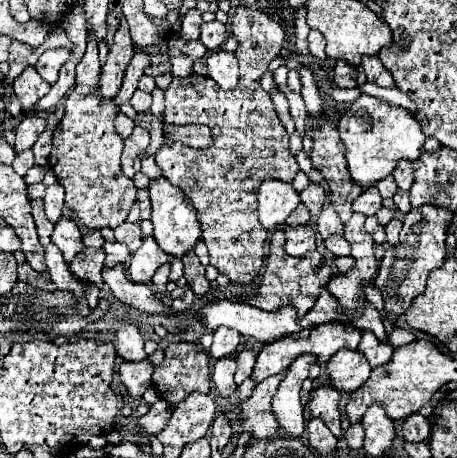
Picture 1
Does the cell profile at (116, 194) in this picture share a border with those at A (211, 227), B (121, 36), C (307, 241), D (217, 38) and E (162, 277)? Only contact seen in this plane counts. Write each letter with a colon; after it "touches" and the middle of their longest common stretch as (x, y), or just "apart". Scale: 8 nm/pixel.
A: apart
B: touches (98, 87)
C: apart
D: apart
E: apart

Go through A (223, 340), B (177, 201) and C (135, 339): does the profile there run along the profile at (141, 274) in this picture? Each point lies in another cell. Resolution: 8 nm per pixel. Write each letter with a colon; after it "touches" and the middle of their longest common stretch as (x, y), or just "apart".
A: apart
B: touches (160, 247)
C: apart

